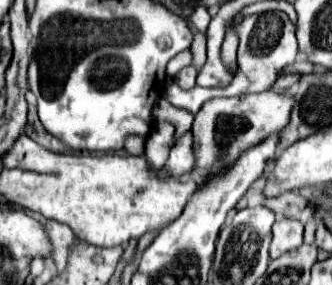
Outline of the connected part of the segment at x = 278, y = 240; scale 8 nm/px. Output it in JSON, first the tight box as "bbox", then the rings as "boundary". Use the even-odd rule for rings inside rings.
{"bbox":[270,219,304,259],"boundary":[[[278,219],[274,223],[274,239],[270,245],[270,257],[276,259],[302,245],[304,225],[296,219]]]}

